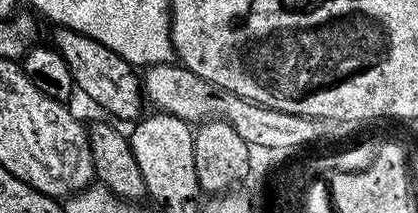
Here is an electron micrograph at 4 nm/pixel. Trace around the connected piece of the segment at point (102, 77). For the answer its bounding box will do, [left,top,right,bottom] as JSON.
[52,26,145,122]

